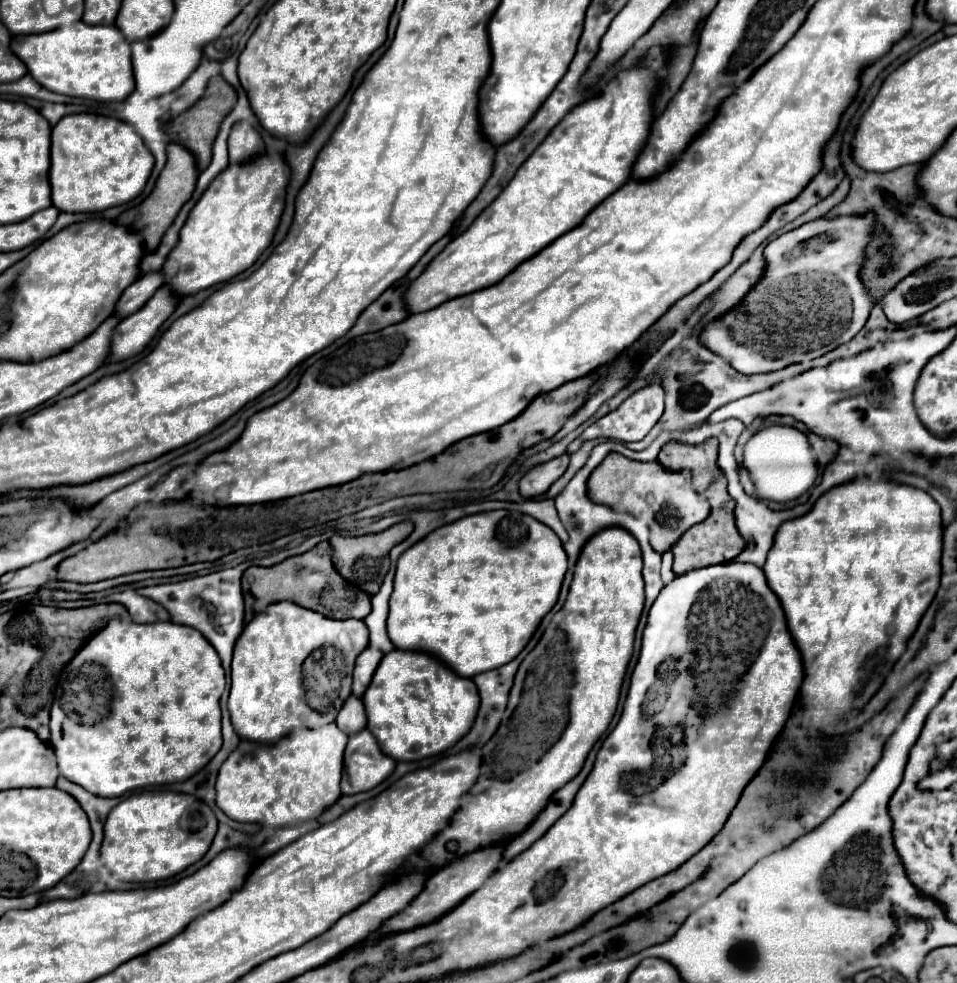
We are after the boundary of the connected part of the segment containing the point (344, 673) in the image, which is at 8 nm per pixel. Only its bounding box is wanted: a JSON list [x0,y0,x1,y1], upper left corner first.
[227,602,369,744]

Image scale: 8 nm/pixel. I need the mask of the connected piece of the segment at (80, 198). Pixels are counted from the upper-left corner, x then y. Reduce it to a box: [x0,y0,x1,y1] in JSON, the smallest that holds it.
[51,114,153,212]

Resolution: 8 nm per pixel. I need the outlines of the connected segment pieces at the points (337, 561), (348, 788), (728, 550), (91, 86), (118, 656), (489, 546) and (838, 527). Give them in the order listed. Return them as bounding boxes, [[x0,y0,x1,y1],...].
[[329,522,413,596],[341,730,397,794],[673,482,743,576],[13,22,135,102],[49,620,227,798],[387,510,567,678],[763,478,941,730]]

